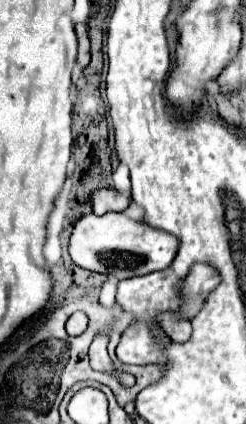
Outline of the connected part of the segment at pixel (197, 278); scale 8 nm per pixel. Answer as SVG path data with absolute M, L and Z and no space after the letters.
M195 264L191 274L187 276L185 280L185 286L183 286L183 294L187 296L187 306L185 306L185 312L187 314L179 314L181 318L189 318L189 316L195 316L197 310L201 308L205 296L221 282L221 276L217 274L215 268L207 266L207 264Z

